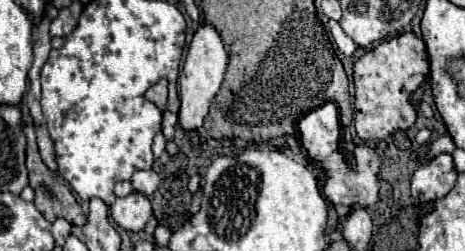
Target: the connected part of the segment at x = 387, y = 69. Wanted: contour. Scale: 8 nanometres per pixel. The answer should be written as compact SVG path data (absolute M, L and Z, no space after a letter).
M412 32L386 40L362 54L354 64L354 130L358 138L380 140L396 130L408 130L416 120L416 108L410 104L410 96L424 82L428 68L426 44Z

